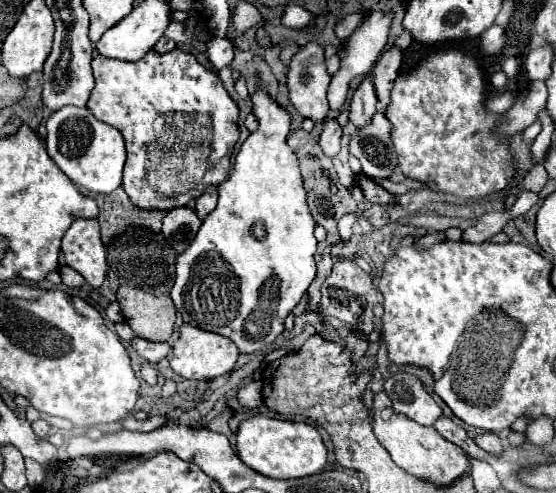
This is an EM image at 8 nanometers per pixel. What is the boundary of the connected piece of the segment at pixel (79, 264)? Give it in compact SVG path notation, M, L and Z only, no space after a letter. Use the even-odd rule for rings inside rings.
M76 219L62 237L62 251L66 265L76 269L92 287L102 285L108 263L96 219Z

